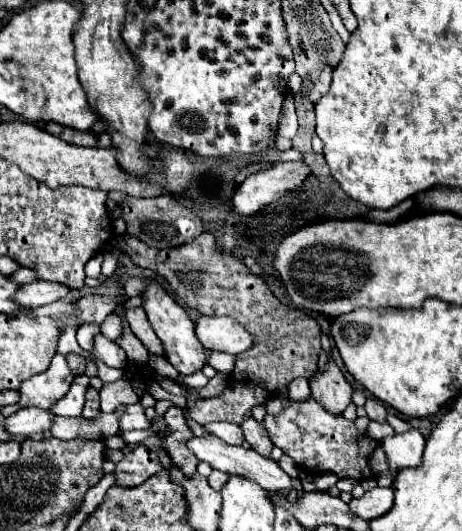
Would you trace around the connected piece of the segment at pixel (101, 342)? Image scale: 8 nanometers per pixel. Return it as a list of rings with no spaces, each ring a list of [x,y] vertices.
[[[96,335],[96,341],[94,341],[94,347],[92,347],[90,355],[84,357],[84,363],[90,363],[90,361],[102,361],[108,367],[124,369],[128,359],[126,359],[124,349],[118,343],[106,339],[104,335]]]

